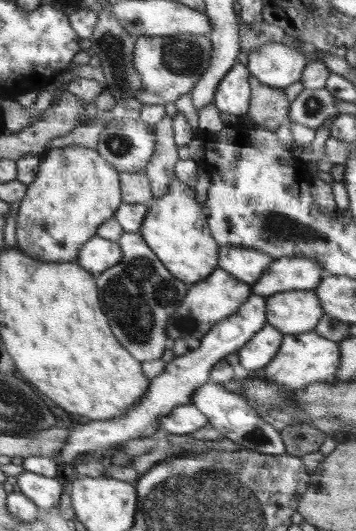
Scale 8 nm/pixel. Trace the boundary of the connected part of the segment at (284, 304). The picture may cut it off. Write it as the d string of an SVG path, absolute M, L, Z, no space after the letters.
M291 290L266 298L267 324L286 334L314 331L325 315L315 290Z

